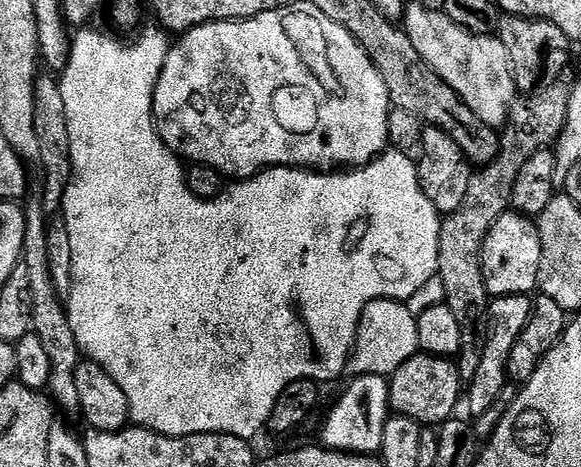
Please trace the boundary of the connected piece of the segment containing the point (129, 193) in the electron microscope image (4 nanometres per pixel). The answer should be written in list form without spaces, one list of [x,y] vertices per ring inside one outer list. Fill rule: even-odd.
[[[93,27],[82,28],[78,33],[81,34],[76,34],[73,37],[73,46],[71,47],[71,55],[69,56],[67,67],[59,77],[59,84],[63,91],[63,104],[67,106],[69,150],[71,151],[71,163],[73,164],[73,180],[69,182],[65,198],[61,204],[61,213],[63,218],[65,217],[63,232],[67,238],[67,256],[71,259],[71,267],[69,268],[71,287],[67,294],[67,312],[71,323],[71,331],[77,340],[78,350],[88,360],[93,361],[96,365],[101,365],[107,371],[107,375],[111,375],[111,379],[115,379],[115,383],[119,383],[119,387],[123,387],[123,395],[127,395],[127,403],[129,404],[129,416],[140,428],[154,429],[156,433],[162,433],[164,437],[180,437],[182,439],[187,439],[196,433],[207,433],[210,435],[226,433],[227,435],[252,439],[261,428],[264,430],[268,426],[276,401],[289,384],[293,384],[297,380],[311,380],[324,383],[324,381],[333,381],[341,372],[343,374],[346,372],[353,351],[353,340],[357,338],[357,324],[363,315],[363,311],[372,301],[406,302],[409,297],[415,295],[420,288],[423,288],[428,280],[437,276],[442,214],[438,213],[437,208],[431,203],[431,199],[427,199],[427,195],[423,191],[421,180],[417,174],[417,162],[407,159],[407,155],[395,151],[392,147],[386,148],[385,152],[379,154],[369,164],[354,168],[352,171],[310,171],[287,165],[278,165],[260,170],[254,177],[246,177],[230,184],[233,185],[230,189],[228,186],[213,200],[199,198],[189,189],[187,169],[183,164],[182,158],[178,157],[172,149],[168,149],[165,146],[164,141],[157,133],[157,126],[153,120],[153,92],[171,48],[170,34],[160,27],[145,29],[142,31],[141,38],[138,41],[133,41],[128,45],[127,42],[120,41],[119,38],[112,37],[109,33],[96,33]]]

